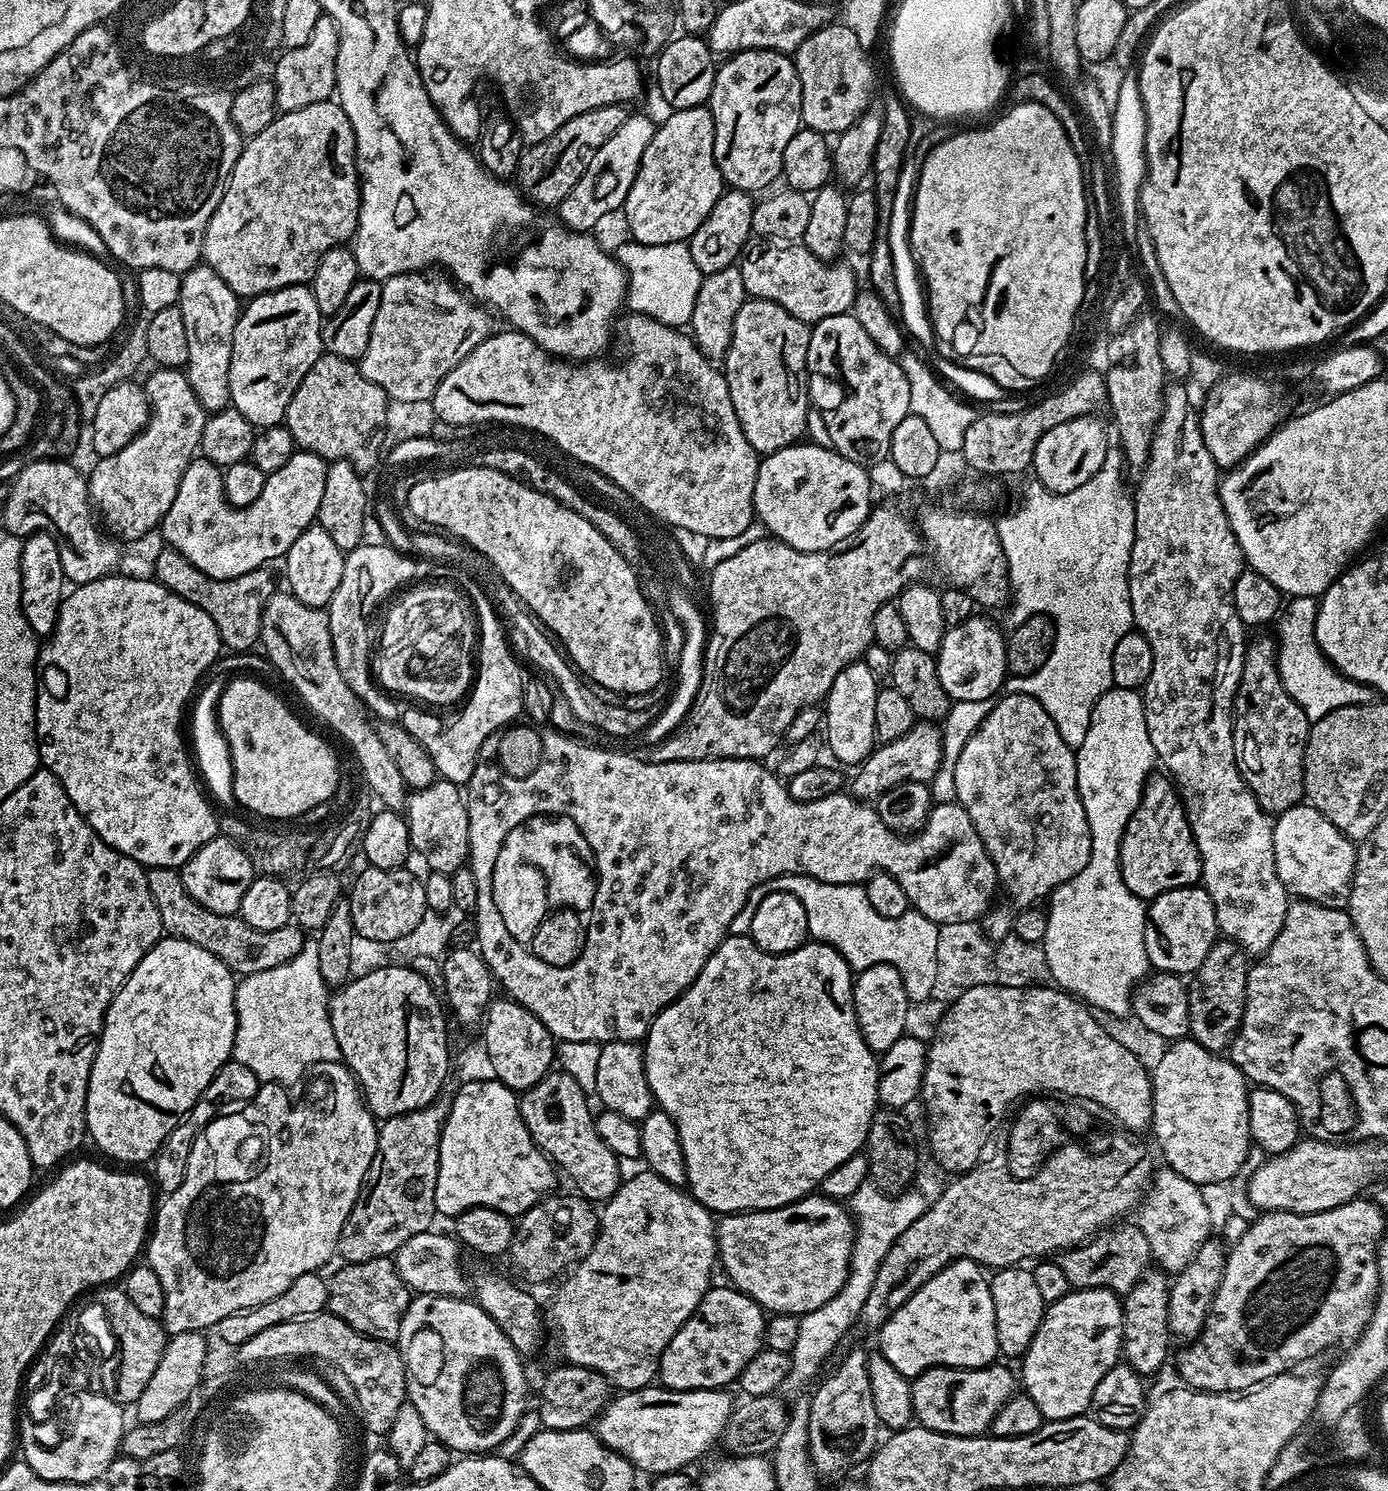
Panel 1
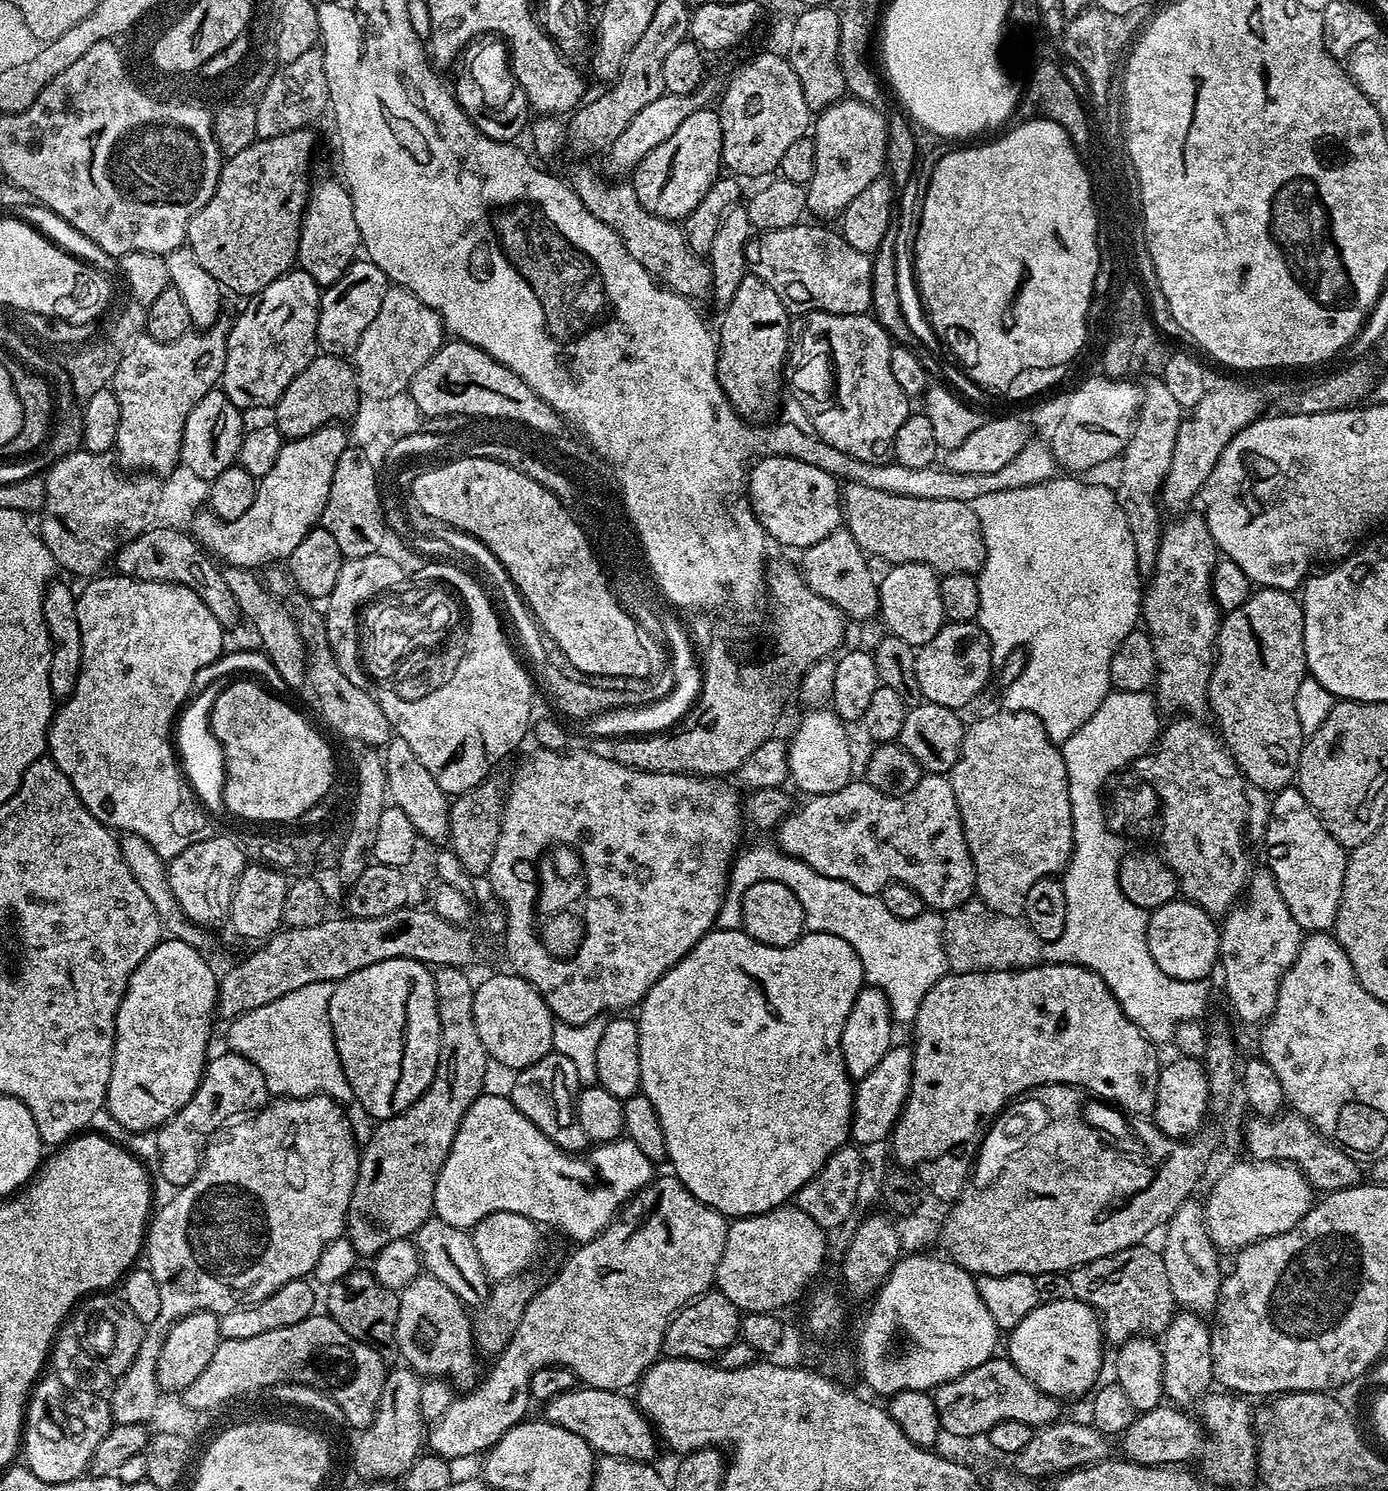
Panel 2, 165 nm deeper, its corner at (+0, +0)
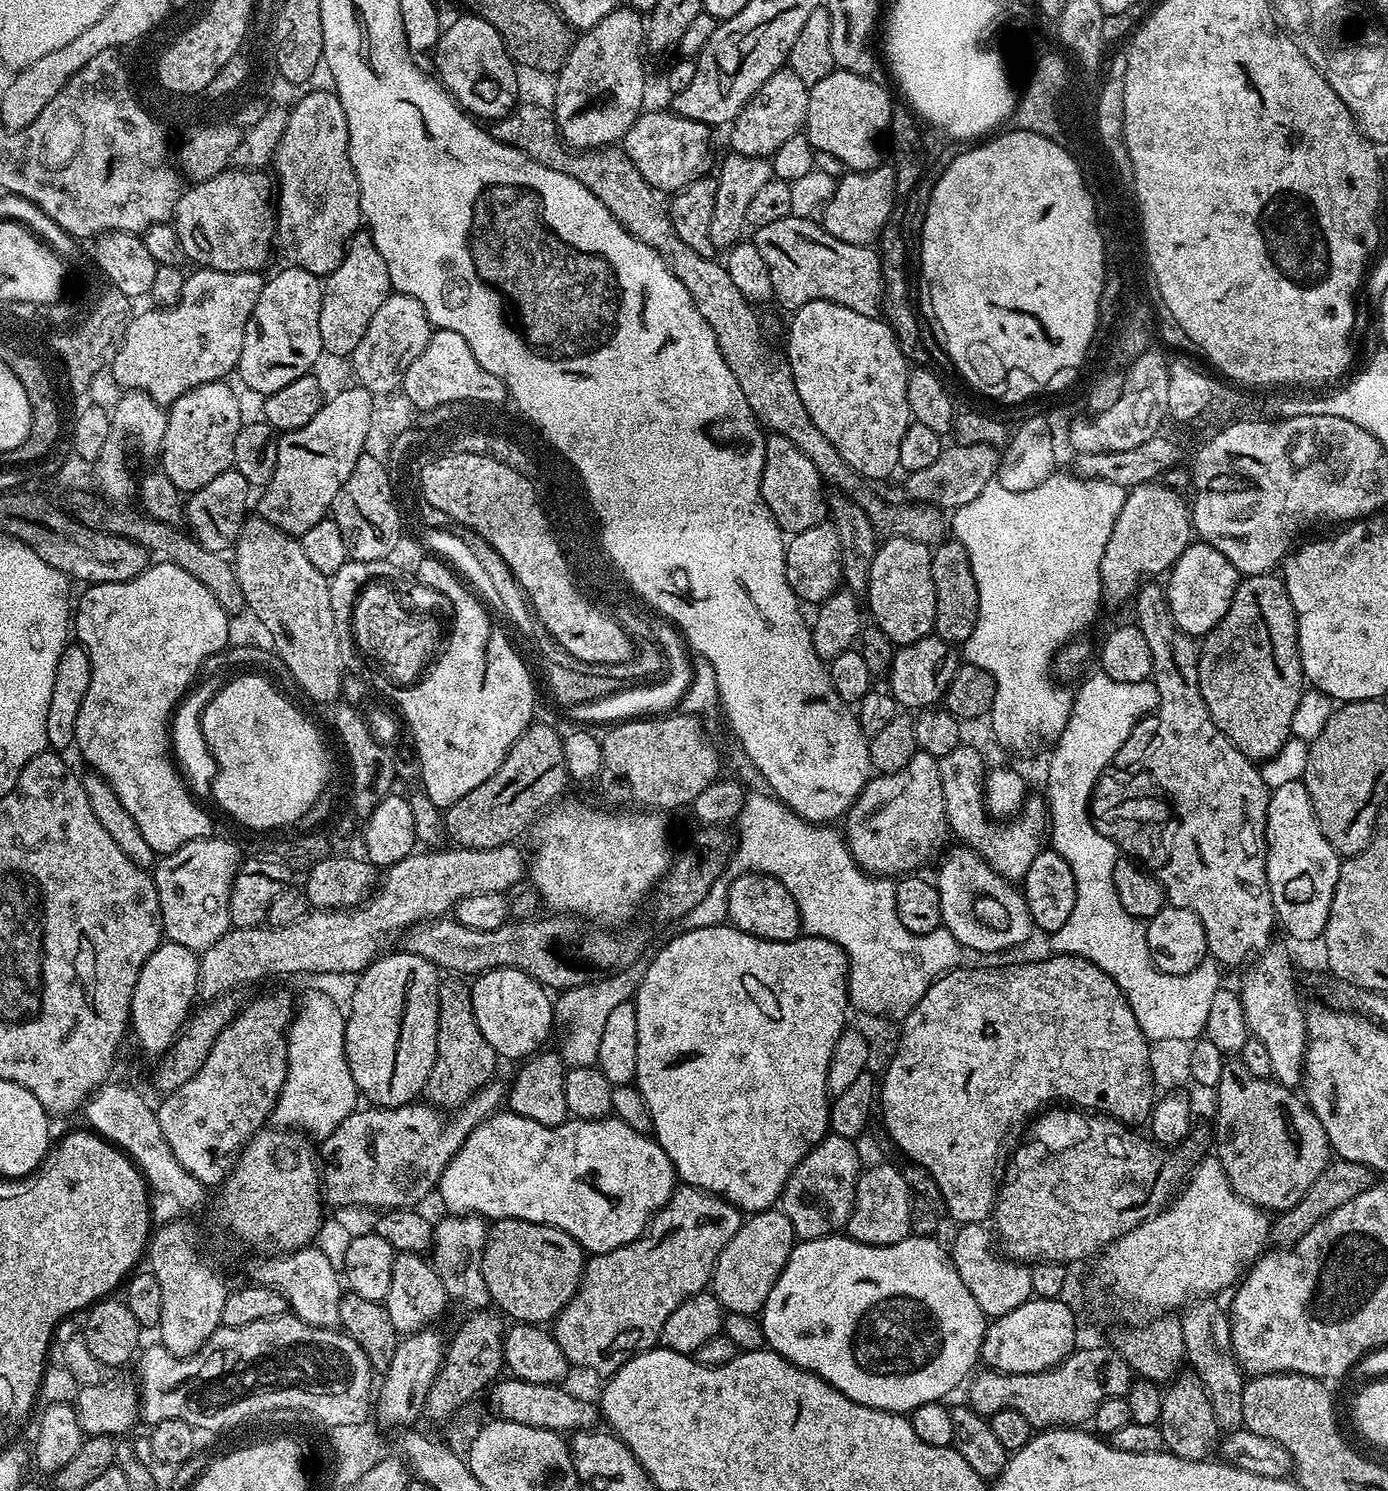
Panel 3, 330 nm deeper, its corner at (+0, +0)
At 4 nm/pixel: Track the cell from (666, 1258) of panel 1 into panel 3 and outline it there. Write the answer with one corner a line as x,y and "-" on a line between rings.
680,1186
672,1193
667,1204
653,1215
648,1227
644,1229
644,1232
638,1239
621,1248
615,1248
613,1252
601,1252
593,1255
584,1265
584,1277
580,1280
579,1290
572,1295
572,1301
568,1303
567,1307
560,1312
560,1315
554,1321
556,1341
566,1354
569,1365
576,1367
577,1364
578,1367
589,1368
592,1372
611,1374
618,1371
628,1360
633,1360
640,1352
646,1352
650,1348
657,1347
660,1331
666,1322
666,1318
670,1318
670,1314
674,1314
674,1310
681,1302
690,1296
696,1296
699,1292
705,1291
709,1287
712,1272
716,1269
716,1260
730,1242
730,1238
734,1238
734,1234
738,1234
741,1223
742,1213
740,1209
733,1206
728,1200
723,1200
720,1196
713,1196
710,1192
703,1192
701,1188

